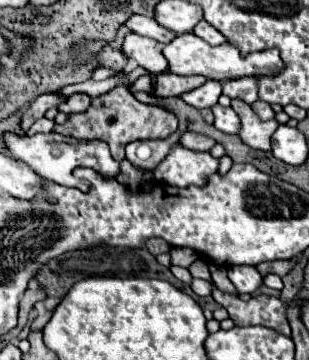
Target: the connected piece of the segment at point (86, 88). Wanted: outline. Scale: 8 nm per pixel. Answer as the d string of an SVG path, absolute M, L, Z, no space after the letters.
M135 69L133 73L129 75L123 75L123 77L111 77L111 79L105 79L105 81L91 81L91 79L77 84L67 85L63 89L59 89L57 93L63 95L63 97L69 97L73 93L89 93L91 97L97 97L97 95L103 95L107 89L115 87L117 83L123 83L123 85L129 85L131 81L135 81L137 77L141 75L147 75L147 71L143 69Z

